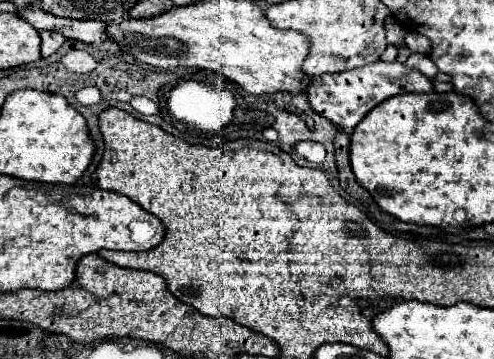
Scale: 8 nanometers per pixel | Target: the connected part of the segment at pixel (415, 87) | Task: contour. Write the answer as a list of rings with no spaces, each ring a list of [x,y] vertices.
[[[371,63],[353,71],[341,71],[341,73],[331,73],[331,75],[319,75],[311,77],[307,83],[307,99],[309,105],[315,113],[321,117],[329,119],[337,127],[355,127],[373,107],[377,107],[381,101],[399,95],[399,93],[429,93],[433,91],[431,81],[421,75],[415,69],[405,67],[403,63]]]

